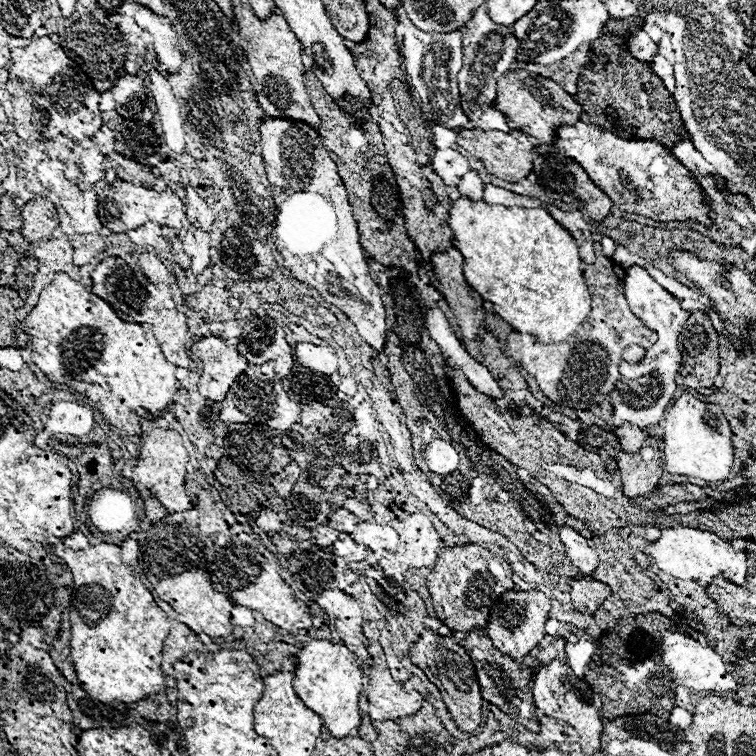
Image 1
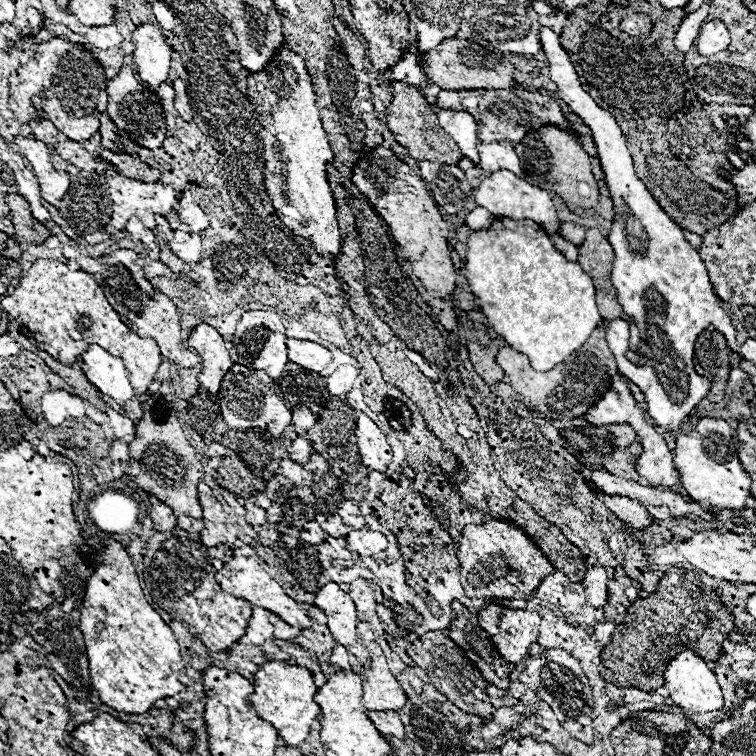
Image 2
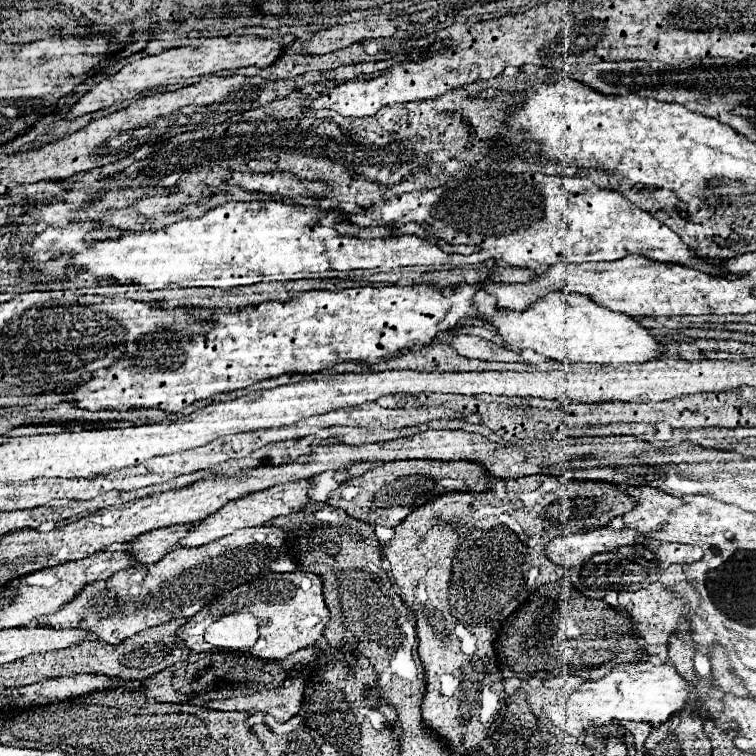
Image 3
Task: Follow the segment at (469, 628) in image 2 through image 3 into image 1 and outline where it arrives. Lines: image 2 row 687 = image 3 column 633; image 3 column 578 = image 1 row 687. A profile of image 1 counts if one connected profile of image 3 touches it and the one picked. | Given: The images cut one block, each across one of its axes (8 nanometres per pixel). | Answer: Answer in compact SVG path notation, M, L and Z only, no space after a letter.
M478 628L476 630L476 654L468 654L474 662L476 668L476 676L478 676L478 684L482 688L482 698L496 704L504 714L508 714L514 722L524 724L530 732L538 732L540 724L538 718L534 714L534 704L532 704L532 676L536 674L536 670L540 668L540 646L536 646L528 656L520 658L520 660L512 660L506 654L500 654L500 650L496 650L490 642L490 638L486 634L482 634L484 630Z

